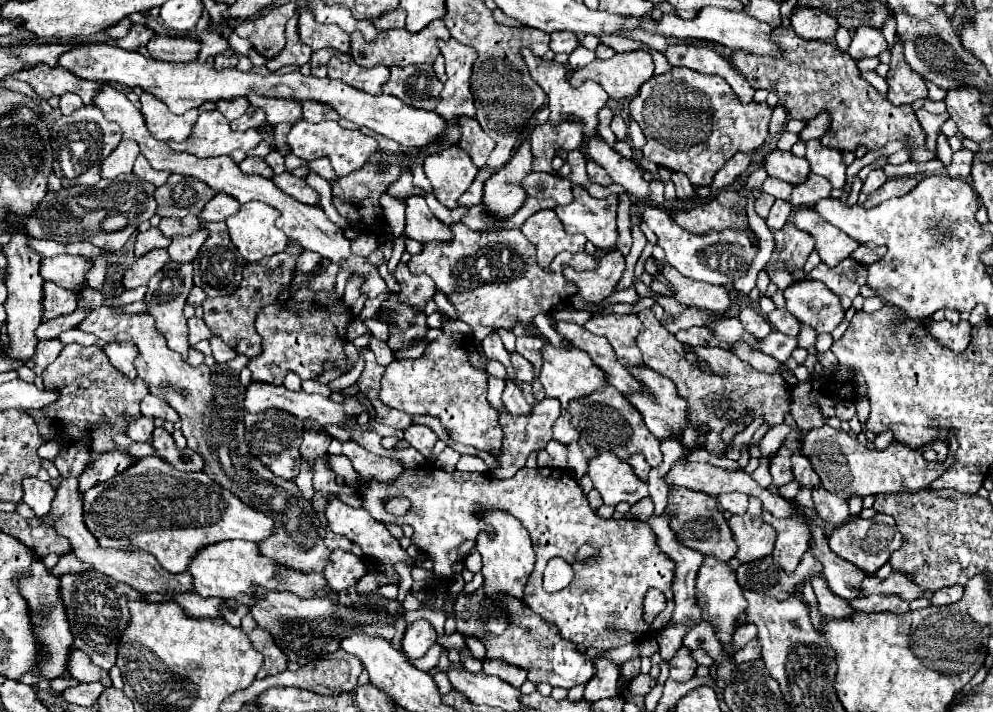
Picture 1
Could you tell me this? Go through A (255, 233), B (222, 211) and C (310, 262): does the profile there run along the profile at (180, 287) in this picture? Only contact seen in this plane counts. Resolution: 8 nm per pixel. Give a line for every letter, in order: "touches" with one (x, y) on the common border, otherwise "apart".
A: apart
B: apart
C: apart

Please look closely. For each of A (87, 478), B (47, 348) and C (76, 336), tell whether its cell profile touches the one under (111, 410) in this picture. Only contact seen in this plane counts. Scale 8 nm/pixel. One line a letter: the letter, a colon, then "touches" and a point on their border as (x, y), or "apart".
A: touches (102, 453)
B: touches (53, 360)
C: touches (79, 344)

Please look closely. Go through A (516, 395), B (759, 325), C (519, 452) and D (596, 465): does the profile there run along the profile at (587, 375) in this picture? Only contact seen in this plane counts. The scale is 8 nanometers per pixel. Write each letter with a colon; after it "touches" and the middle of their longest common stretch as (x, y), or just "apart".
A: apart
B: apart
C: touches (558, 400)
D: apart

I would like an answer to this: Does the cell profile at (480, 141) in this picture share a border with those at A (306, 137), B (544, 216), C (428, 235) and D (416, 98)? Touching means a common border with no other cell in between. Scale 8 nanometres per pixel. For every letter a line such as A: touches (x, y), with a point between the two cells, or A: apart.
A: apart
B: apart
C: apart
D: apart

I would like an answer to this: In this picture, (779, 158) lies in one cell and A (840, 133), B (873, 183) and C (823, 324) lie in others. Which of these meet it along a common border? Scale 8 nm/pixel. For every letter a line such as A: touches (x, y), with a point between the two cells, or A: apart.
A: apart
B: apart
C: apart

